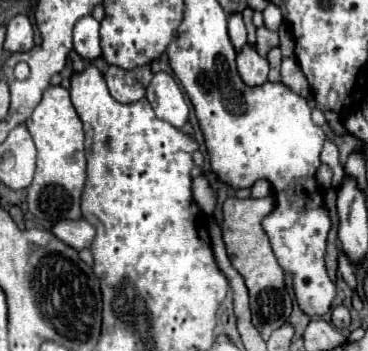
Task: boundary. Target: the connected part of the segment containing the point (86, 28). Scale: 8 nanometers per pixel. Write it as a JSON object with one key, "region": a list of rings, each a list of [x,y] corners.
{"region":[[[83,16],[75,24],[75,30],[73,30],[73,48],[87,62],[93,62],[95,58],[101,56],[99,22],[93,16]]]}

